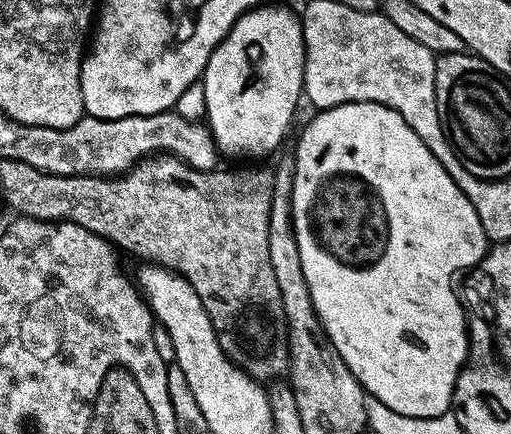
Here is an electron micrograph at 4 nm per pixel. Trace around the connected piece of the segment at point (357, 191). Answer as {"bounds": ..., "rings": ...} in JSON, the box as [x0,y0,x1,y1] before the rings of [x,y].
{"bounds":[290,103,489,418],"rings":[[[347,103],[344,107],[332,107],[316,115],[319,116],[308,125],[307,132],[303,135],[303,155],[293,159],[295,190],[290,197],[293,230],[301,255],[301,269],[311,290],[311,304],[315,307],[325,335],[327,330],[326,338],[330,346],[336,355],[342,357],[368,396],[376,398],[401,417],[441,418],[452,410],[455,386],[459,384],[459,376],[463,374],[469,359],[469,319],[465,314],[460,292],[455,292],[451,282],[454,281],[455,275],[484,262],[489,251],[487,231],[466,193],[439,164],[435,154],[425,145],[425,141],[421,141],[415,130],[395,111],[382,107],[379,103]]]}

